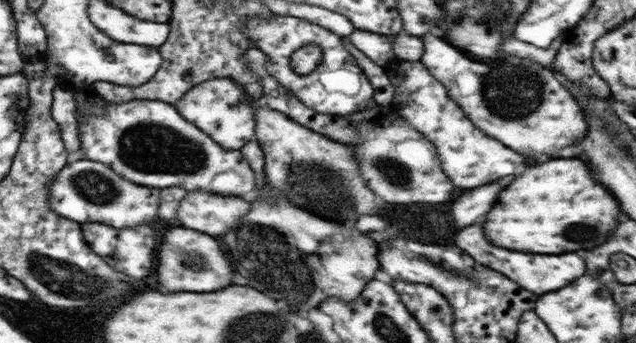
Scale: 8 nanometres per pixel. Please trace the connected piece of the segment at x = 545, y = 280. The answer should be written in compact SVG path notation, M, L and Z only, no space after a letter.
M481 224L463 228L457 236L455 236L455 244L459 248L463 248L467 254L471 254L479 264L487 264L489 268L503 272L505 276L514 280L521 287L531 290L535 295L542 295L559 288L563 288L565 284L569 284L571 280L579 278L585 272L585 264L577 254L559 254L559 256L549 256L549 258L541 258L537 254L525 254L525 252L513 252L507 248L499 248L493 246L483 232Z

